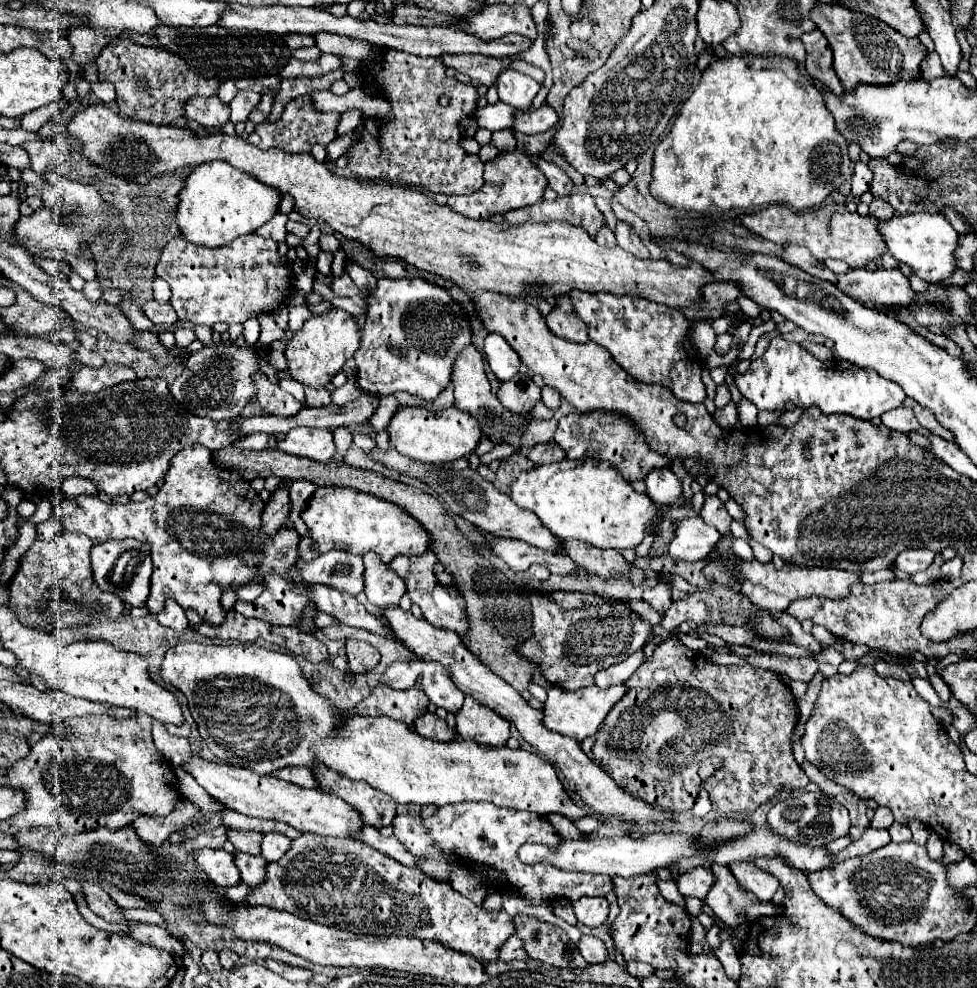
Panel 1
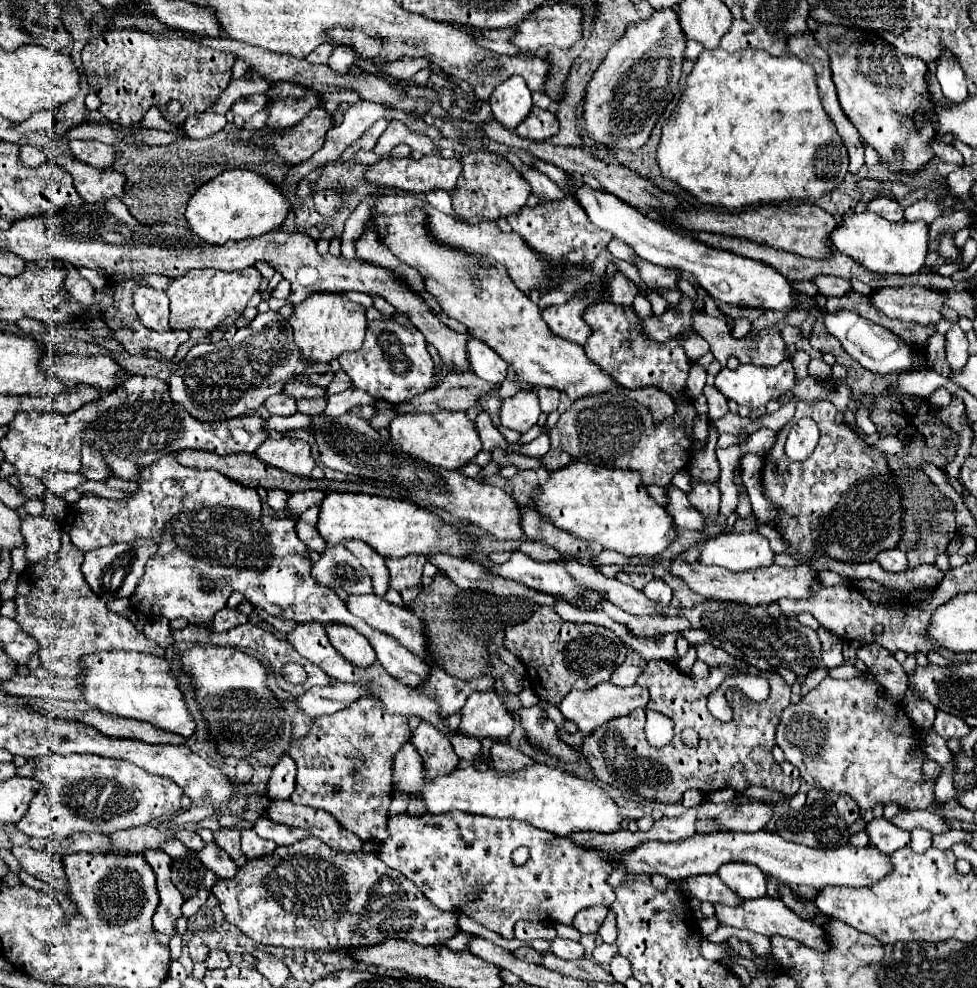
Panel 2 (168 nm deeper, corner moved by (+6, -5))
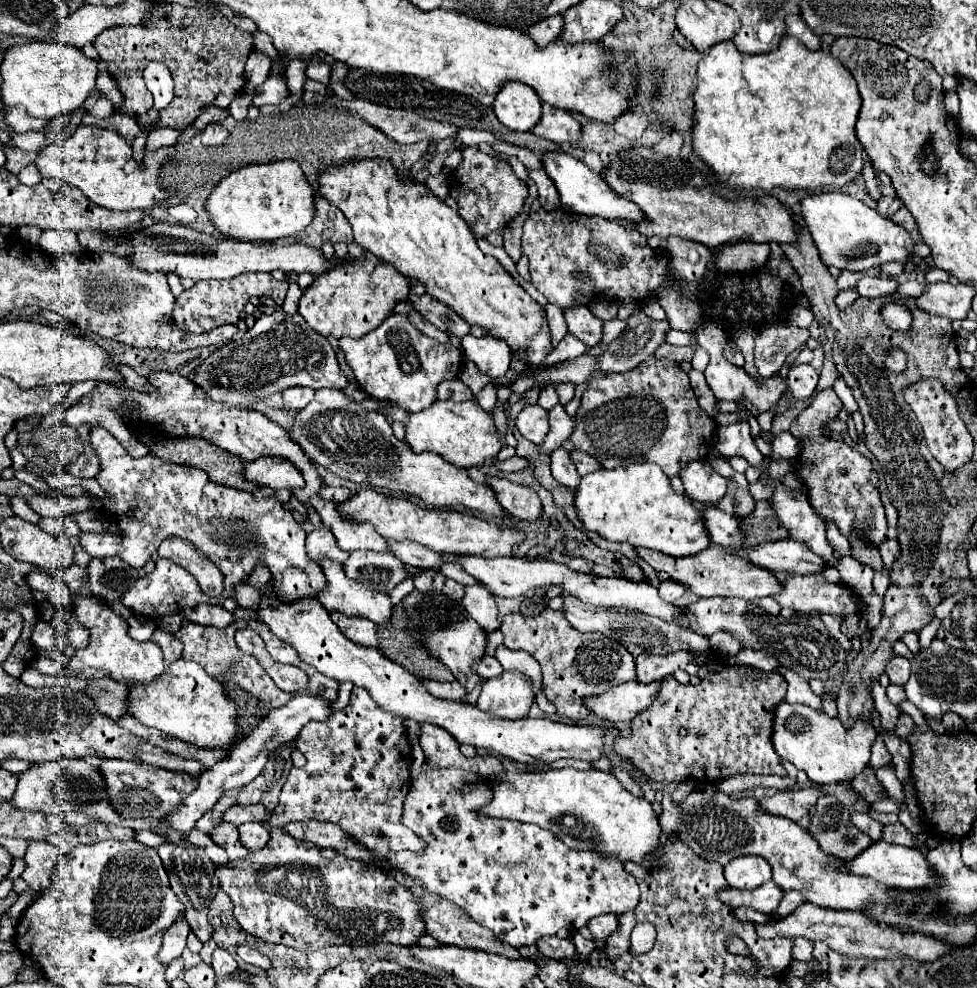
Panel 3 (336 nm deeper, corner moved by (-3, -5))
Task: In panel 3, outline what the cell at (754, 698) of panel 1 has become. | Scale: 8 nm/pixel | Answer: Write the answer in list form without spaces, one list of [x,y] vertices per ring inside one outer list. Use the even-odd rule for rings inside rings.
[[[726,670],[726,674],[716,674],[716,676],[704,678],[698,686],[692,686],[692,684],[686,684],[684,686],[680,682],[674,682],[674,678],[664,678],[662,680],[662,688],[658,692],[658,698],[642,714],[638,714],[632,720],[632,726],[630,726],[632,728],[632,736],[618,738],[616,740],[616,752],[620,756],[628,758],[646,776],[650,776],[656,782],[664,782],[664,784],[670,784],[670,782],[676,782],[678,784],[682,780],[694,780],[700,788],[708,788],[708,786],[718,786],[724,778],[730,778],[734,774],[778,774],[778,776],[786,776],[786,770],[780,764],[778,754],[774,754],[774,748],[770,746],[770,718],[774,718],[774,706],[784,700],[788,684],[786,684],[786,680],[778,672],[762,672],[762,678],[758,678],[758,680],[750,680],[750,676],[746,676],[744,672],[746,670]],[[682,726],[688,728],[688,736],[680,736],[680,728]]]

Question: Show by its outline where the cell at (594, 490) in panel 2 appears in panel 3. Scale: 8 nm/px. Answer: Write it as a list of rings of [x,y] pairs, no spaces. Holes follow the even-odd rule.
[[[652,462],[586,474],[576,490],[576,510],[586,530],[612,542],[628,542],[670,556],[698,554],[712,544],[704,514],[686,494],[674,492],[668,476]]]

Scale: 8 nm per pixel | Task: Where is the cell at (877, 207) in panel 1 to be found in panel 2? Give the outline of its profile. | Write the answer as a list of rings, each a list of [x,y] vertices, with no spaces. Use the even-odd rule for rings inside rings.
[[[875,198],[875,200],[871,200],[867,204],[867,210],[887,218],[889,222],[901,222],[903,220],[903,208],[897,202],[889,200],[889,198]]]

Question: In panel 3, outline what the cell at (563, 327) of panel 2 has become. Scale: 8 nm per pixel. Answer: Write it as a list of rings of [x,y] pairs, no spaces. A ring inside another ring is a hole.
[[[586,306],[566,310],[564,318],[568,322],[568,332],[586,346],[596,346],[602,340],[602,320],[598,320]]]

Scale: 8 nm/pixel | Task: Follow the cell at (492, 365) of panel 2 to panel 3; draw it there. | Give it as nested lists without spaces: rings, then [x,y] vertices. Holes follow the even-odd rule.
[[[466,334],[462,340],[462,354],[478,366],[478,370],[490,378],[504,376],[510,370],[510,348],[496,336],[472,336]]]

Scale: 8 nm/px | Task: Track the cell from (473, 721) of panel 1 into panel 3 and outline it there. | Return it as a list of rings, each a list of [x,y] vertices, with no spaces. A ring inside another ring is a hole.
[[[516,670],[502,672],[498,678],[484,682],[478,708],[502,718],[524,718],[534,704],[534,690],[528,676]]]

